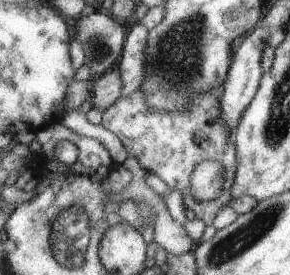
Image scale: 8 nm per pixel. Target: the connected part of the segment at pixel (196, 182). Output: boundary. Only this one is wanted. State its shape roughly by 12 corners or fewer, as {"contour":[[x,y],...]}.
{"contour":[[203,160],[192,172],[190,193],[201,202],[217,199],[225,164]]}

